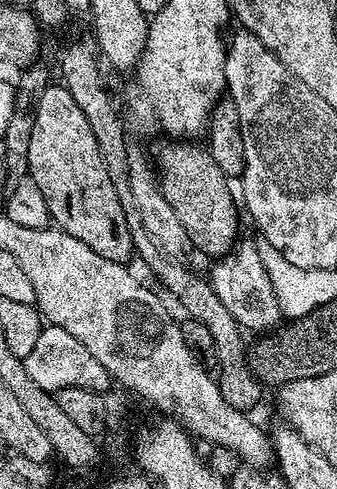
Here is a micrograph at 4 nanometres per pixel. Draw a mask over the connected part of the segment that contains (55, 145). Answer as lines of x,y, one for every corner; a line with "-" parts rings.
51,84
37,104
33,134
30,137
28,175
41,188
45,204
49,204
52,223
69,236
77,236
81,244
93,248
105,260
126,263
135,245
129,232
117,188
105,168
93,128
85,120
85,112
77,108
77,100
69,96
66,86

